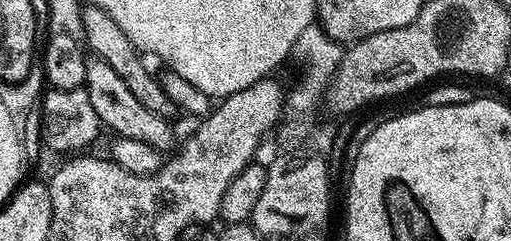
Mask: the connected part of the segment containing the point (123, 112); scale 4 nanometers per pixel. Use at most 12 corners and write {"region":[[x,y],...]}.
{"region":[[88,62],[83,88],[108,132],[172,150],[168,120],[127,91],[116,68]]}

